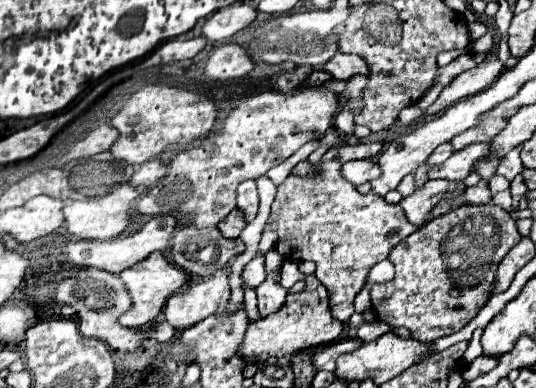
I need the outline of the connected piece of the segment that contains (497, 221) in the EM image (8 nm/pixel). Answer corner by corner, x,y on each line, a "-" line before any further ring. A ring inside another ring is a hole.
496,204
460,206
434,218
390,250
388,260
396,268
394,278
370,288
376,318
390,326
408,328
418,342
462,330
494,294
498,262
516,242
520,242
516,222
-
452,290
458,290
460,296
452,296

